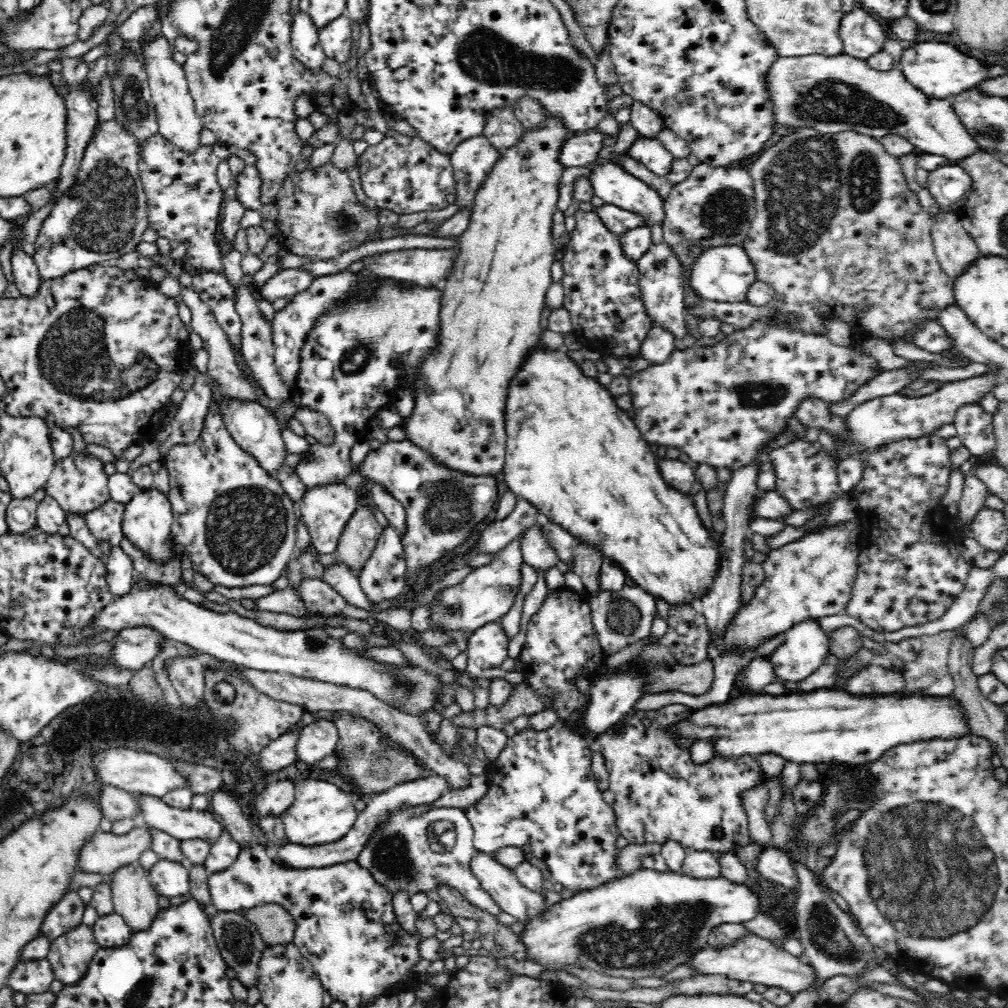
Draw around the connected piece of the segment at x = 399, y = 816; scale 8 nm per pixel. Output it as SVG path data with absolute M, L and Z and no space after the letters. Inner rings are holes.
M430 805L402 808L400 812L396 812L390 818L390 822L386 826L380 826L372 834L372 839L367 843L366 849L360 854L356 862L368 868L371 874L374 874L376 882L388 886L392 891L392 896L400 891L412 895L416 892L422 892L422 890L435 890L438 888L438 884L450 884L464 896L470 905L476 906L476 909L492 914L497 918L502 913L502 910L498 907L492 895L484 890L476 876L470 871L470 860L476 854L476 849L473 846L473 834L472 823L468 819L465 810L430 807Z

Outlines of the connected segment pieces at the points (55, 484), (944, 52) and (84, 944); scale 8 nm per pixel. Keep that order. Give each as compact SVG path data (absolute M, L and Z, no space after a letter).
M72 451L68 456L56 461L56 466L53 466L43 489L46 495L52 496L64 511L83 516L111 500L108 482L109 476L104 470L104 462L100 458L91 453Z
M937 40L914 43L903 48L898 69L914 88L930 98L944 100L986 80L989 67L945 40Z
M81 923L50 942L47 959L55 979L74 985L84 978L92 957L102 948L93 928Z

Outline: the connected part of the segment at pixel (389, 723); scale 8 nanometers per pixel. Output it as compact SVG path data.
M248 668L242 670L232 669L231 672L236 675L244 675L248 681L252 681L256 685L256 689L268 693L270 697L285 700L289 703L298 703L308 712L345 710L352 712L353 716L364 717L376 723L393 740L408 748L414 755L423 760L428 768L433 770L440 778L445 778L446 790L448 791L458 790L458 792L462 792L472 784L472 776L468 771L468 766L464 762L454 759L436 741L432 740L432 735L426 730L426 726L418 715L412 715L392 707L392 705L366 689L349 687L310 677L299 677L290 673L259 671Z

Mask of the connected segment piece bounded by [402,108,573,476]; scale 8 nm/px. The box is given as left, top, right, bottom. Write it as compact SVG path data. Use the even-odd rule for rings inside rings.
M543 110L545 113L544 120L535 127L524 127L523 133L517 138L517 141L509 147L504 147L499 151L500 158L496 160L492 170L485 176L485 179L477 188L475 199L470 206L469 225L460 236L457 246L456 266L452 276L446 280L444 287L444 296L442 296L442 310L440 310L440 346L436 348L436 352L429 357L419 371L419 384L417 389L419 394L415 400L415 410L408 421L403 422L402 428L405 428L408 434L408 440L419 444L420 447L428 449L440 463L454 467L460 471L476 476L490 475L494 476L502 472L505 464L505 445L506 432L504 425L504 411L506 406L506 398L508 394L508 386L510 380L514 378L516 369L520 366L520 362L524 360L524 355L533 349L540 341L542 330L540 328L540 320L542 320L542 309L545 307L544 298L546 298L546 290L552 284L552 264L554 264L554 254L559 247L554 240L554 213L558 210L558 198L560 196L560 178L566 170L565 165L561 162L562 148L566 144L566 140L573 136L573 131L568 128L564 117L554 115L552 111Z

